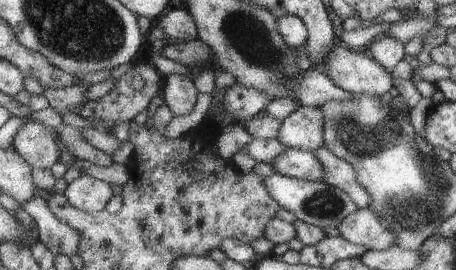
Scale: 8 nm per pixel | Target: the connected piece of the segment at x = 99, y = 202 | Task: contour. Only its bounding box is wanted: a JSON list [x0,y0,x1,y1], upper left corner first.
[65,174,115,213]

